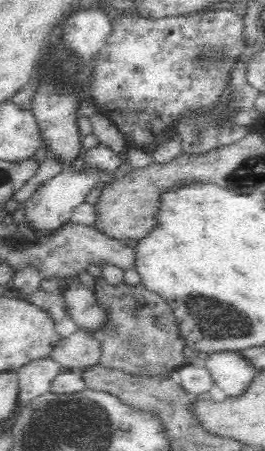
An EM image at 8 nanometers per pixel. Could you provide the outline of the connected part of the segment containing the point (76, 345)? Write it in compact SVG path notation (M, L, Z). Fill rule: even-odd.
M79 329L59 342L52 359L62 371L83 371L101 363L101 344L88 332Z

